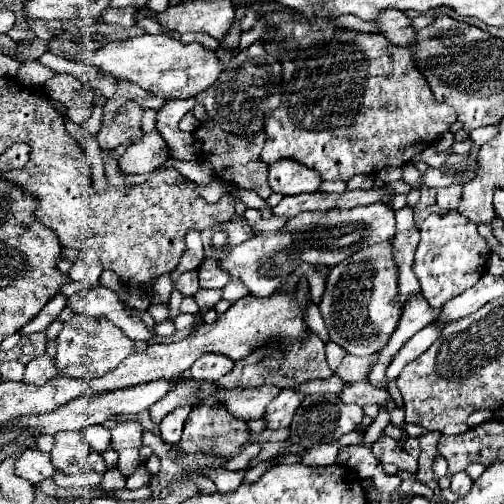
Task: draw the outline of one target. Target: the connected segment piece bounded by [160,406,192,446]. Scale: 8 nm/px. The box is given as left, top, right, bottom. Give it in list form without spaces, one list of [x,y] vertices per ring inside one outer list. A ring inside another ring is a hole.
[[[180,406],[176,410],[172,410],[162,422],[160,422],[160,436],[166,444],[172,444],[176,446],[180,442],[180,436],[182,436],[182,426],[190,414],[190,406]]]

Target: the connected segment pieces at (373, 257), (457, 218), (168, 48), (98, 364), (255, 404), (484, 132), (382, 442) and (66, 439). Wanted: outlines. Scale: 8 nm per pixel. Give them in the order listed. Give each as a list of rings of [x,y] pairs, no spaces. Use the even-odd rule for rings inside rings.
[[[392,244],[358,250],[334,266],[326,278],[326,290],[318,306],[330,338],[348,354],[370,356],[380,352],[398,324],[402,308],[398,306],[396,270],[394,262],[390,262],[390,250]]]
[[[450,210],[446,214],[430,214],[422,228],[422,240],[416,250],[414,274],[422,286],[422,294],[432,308],[444,306],[450,298],[456,298],[464,290],[472,288],[482,274],[486,274],[490,246],[478,234],[476,226],[464,218],[458,210]]]
[[[144,34],[126,42],[110,42],[104,48],[96,50],[90,58],[82,54],[80,60],[84,60],[88,66],[96,66],[100,72],[112,74],[114,78],[126,78],[164,100],[192,98],[194,94],[200,94],[214,86],[214,82],[222,74],[222,62],[216,52],[204,48],[200,42],[184,44],[168,34]]]
[[[74,314],[68,322],[64,322],[62,332],[58,334],[56,366],[58,366],[58,372],[64,376],[90,380],[110,372],[132,352],[134,352],[134,342],[120,328],[116,328],[108,318]]]
[[[260,386],[252,390],[218,390],[218,398],[226,408],[242,420],[258,420],[266,416],[266,406],[280,394],[276,386]]]
[[[488,126],[488,128],[478,128],[478,130],[474,130],[474,132],[470,132],[470,140],[474,140],[476,144],[484,144],[484,142],[488,142],[490,138],[492,138],[492,134],[496,132],[496,126]]]
[[[380,436],[380,438],[376,440],[376,444],[372,446],[372,454],[374,454],[376,458],[380,458],[384,464],[386,464],[386,462],[392,462],[392,464],[396,464],[400,470],[406,470],[406,472],[410,472],[412,478],[416,478],[416,474],[418,474],[418,460],[416,460],[414,456],[406,454],[404,450],[396,448],[394,444],[396,444],[396,440],[392,440],[392,438],[388,438],[388,436]]]
[[[74,430],[74,432],[58,432],[54,434],[54,450],[50,452],[52,454],[52,464],[58,468],[58,470],[64,470],[68,468],[70,464],[78,464],[86,458],[86,454],[90,452],[90,446],[84,438],[82,432]]]

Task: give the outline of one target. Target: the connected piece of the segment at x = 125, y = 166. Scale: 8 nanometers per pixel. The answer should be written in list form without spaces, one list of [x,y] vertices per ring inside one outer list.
[[[154,128],[152,132],[144,134],[144,138],[138,144],[132,144],[122,158],[118,160],[118,166],[122,172],[132,174],[150,174],[158,166],[162,166],[170,158],[168,146],[160,132]]]

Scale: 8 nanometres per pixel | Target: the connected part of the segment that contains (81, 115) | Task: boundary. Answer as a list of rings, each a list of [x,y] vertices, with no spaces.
[[[54,74],[50,80],[46,80],[44,90],[52,100],[66,106],[66,116],[76,124],[82,124],[96,108],[94,100],[98,92],[88,88],[86,82],[72,74]]]

